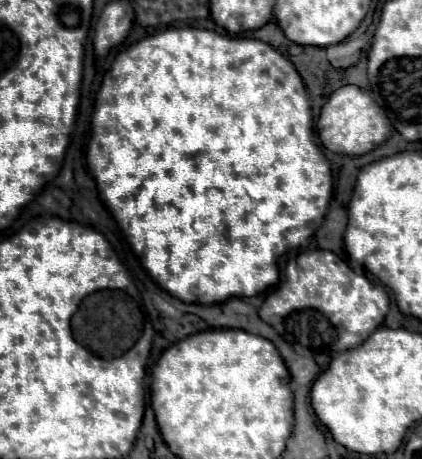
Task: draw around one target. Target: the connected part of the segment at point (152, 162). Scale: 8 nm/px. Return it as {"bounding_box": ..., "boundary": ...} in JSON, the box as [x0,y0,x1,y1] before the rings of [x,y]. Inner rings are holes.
{"bounding_box":[87,27,331,305],"boundary":[[[195,27],[167,29],[159,35],[141,39],[117,55],[111,71],[105,75],[101,89],[97,91],[87,165],[97,181],[101,201],[109,207],[121,231],[129,235],[133,251],[141,257],[143,267],[165,291],[185,303],[213,305],[231,297],[271,294],[279,284],[278,257],[290,248],[309,245],[309,237],[323,223],[331,199],[331,165],[321,151],[320,141],[314,139],[309,97],[293,63],[259,39],[217,35],[215,31]]]}

